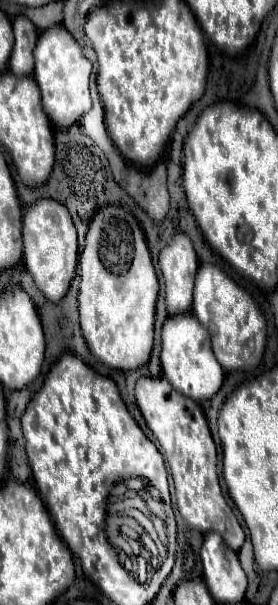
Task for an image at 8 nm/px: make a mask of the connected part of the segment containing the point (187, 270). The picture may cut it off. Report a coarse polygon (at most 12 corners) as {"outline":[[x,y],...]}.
{"outline":[[185,232],[161,250],[169,314],[189,312],[199,260]]}

